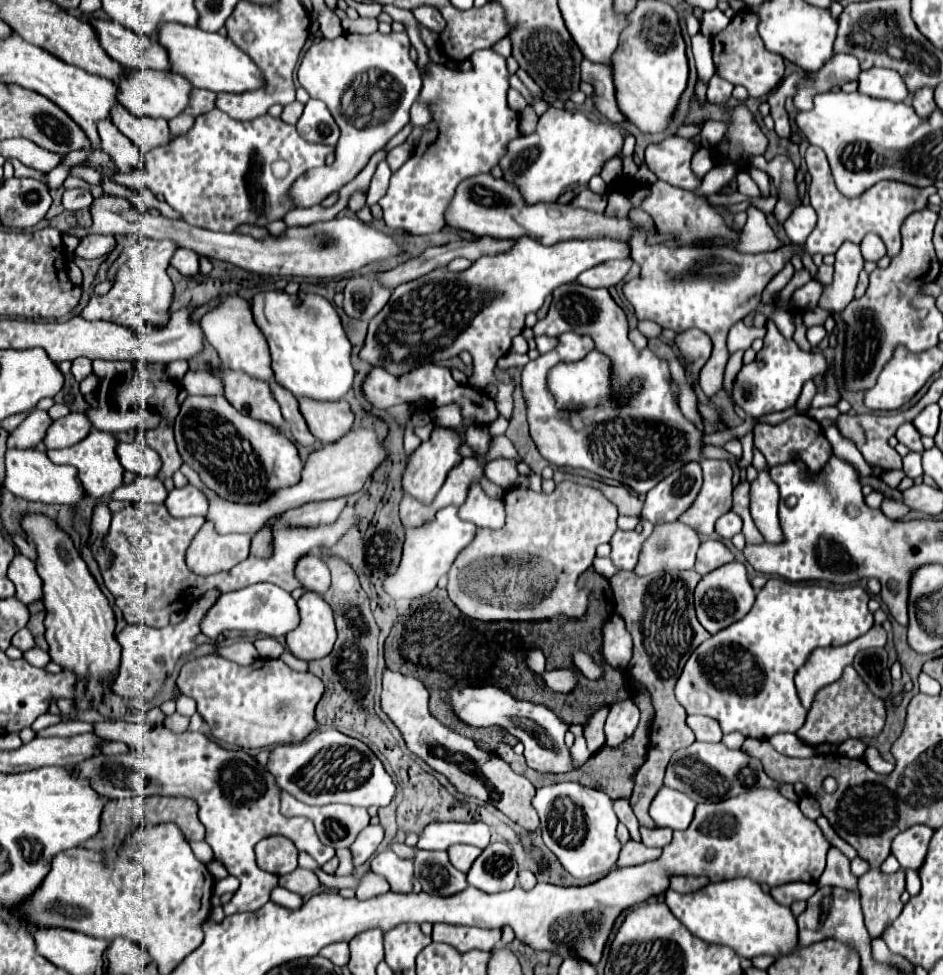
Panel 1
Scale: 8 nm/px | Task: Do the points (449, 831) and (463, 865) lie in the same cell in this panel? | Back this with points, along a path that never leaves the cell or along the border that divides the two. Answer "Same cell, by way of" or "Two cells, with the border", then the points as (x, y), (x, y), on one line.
Two cells, with the border (447, 851), (453, 844), (470, 844), (471, 846), (476, 846), (482, 849)

